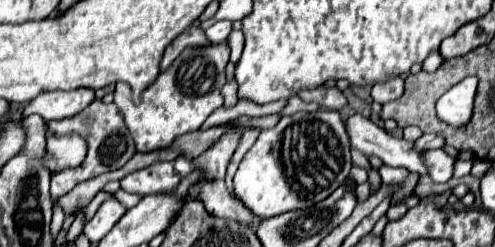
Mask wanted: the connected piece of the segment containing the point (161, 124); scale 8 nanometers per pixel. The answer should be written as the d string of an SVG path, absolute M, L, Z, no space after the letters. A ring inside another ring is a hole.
M227 41L203 49L185 49L167 71L163 71L155 83L151 83L143 93L141 101L133 103L131 99L131 87L127 83L117 83L115 87L115 105L119 107L119 113L123 115L125 127L135 139L137 151L155 151L169 147L175 137L197 131L201 123L223 105L221 87L225 81L225 65L229 61L229 47ZM207 67L215 69L213 83L201 83L203 69Z

